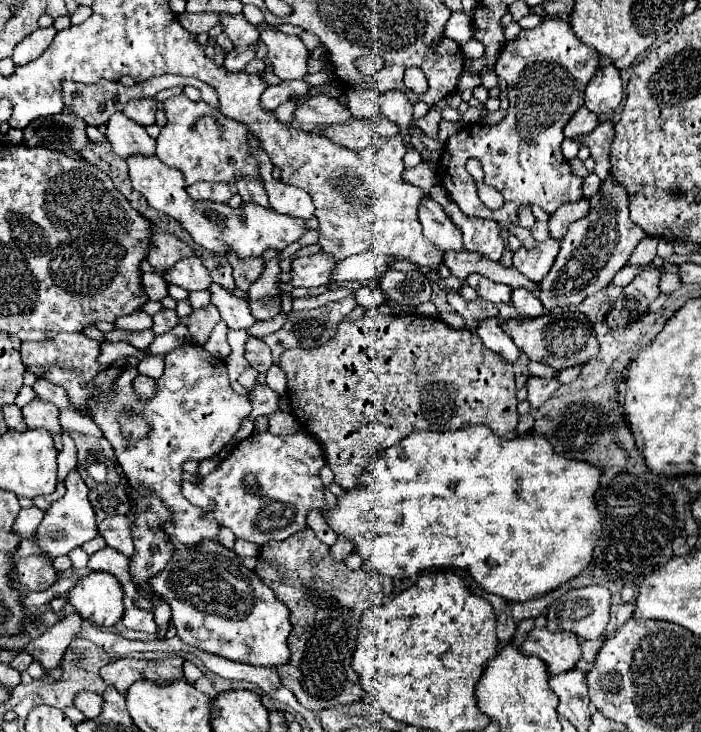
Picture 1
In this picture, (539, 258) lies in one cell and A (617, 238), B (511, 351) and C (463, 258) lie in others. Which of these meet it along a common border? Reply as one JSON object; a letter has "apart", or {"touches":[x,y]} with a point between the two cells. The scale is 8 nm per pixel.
{"A":{"touches":[553,263]},"B":"apart","C":{"touches":[524,275]}}

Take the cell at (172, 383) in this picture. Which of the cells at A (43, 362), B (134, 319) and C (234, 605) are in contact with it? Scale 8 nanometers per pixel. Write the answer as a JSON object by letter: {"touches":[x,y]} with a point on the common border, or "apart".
{"A":{"touches":[92,400]},"B":"apart","C":{"touches":[199,542]}}

